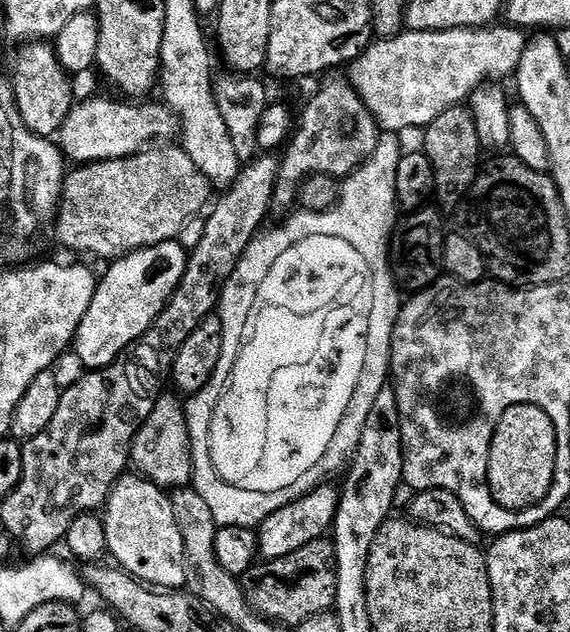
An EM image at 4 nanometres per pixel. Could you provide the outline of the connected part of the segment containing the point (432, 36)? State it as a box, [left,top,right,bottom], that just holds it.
[349,25,528,133]

